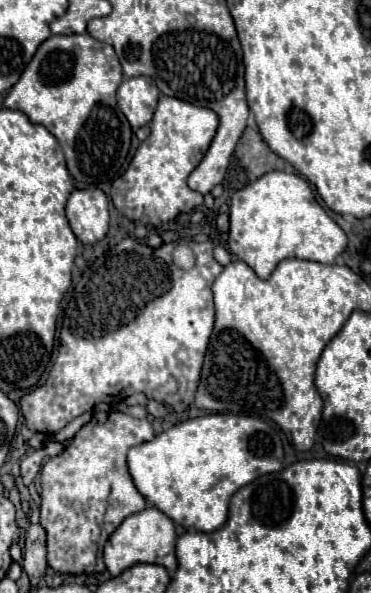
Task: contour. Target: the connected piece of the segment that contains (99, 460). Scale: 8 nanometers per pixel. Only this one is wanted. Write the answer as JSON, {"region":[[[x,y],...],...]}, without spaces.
{"region":[[[120,410],[94,412],[92,420],[76,432],[64,452],[42,466],[40,524],[46,530],[50,568],[62,574],[94,572],[98,538],[108,538],[126,516],[146,508],[146,500],[128,474],[126,452],[150,438],[154,438],[154,430],[148,420],[132,418]]]}

